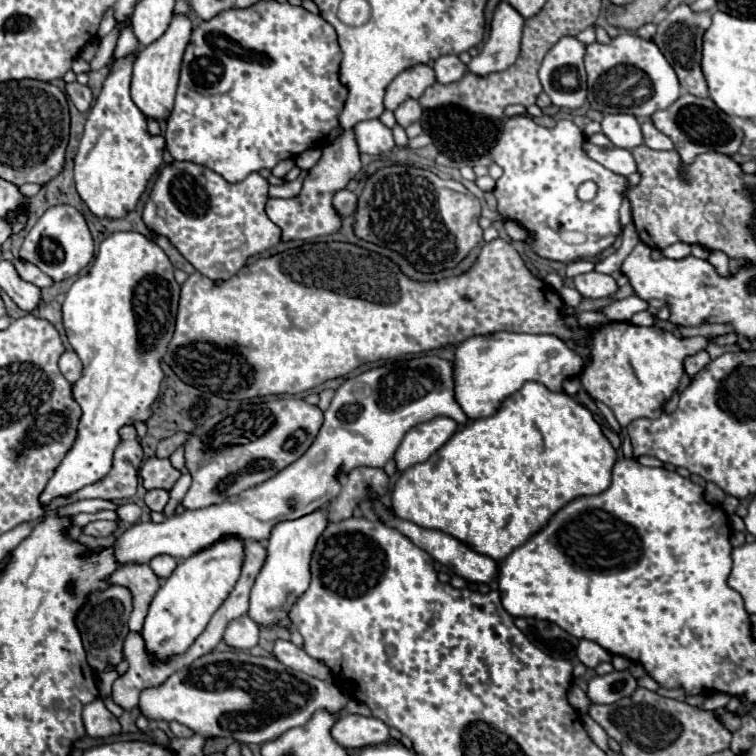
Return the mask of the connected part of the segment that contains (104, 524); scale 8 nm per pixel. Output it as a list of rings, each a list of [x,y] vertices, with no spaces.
[[[95,520],[95,522],[89,522],[87,526],[83,526],[83,534],[91,534],[91,536],[109,536],[115,532],[115,522],[109,522],[109,520]]]

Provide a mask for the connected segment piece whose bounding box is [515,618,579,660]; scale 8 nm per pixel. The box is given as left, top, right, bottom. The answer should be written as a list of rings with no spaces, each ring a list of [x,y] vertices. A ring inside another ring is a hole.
[[[517,618],[515,626],[527,634],[527,638],[539,646],[543,652],[551,654],[553,658],[561,660],[575,660],[579,640],[567,634],[563,628],[555,626],[553,622],[539,622],[533,618]]]

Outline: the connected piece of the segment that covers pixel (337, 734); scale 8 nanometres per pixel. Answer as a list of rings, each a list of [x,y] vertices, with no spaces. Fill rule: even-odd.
[[[343,714],[331,728],[331,736],[343,748],[375,746],[389,740],[389,728],[377,718],[359,714]]]

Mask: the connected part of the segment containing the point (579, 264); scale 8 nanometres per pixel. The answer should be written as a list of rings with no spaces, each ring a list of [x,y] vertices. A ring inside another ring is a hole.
[[[578,260],[567,264],[565,276],[573,278],[578,274],[584,274],[594,270],[595,263],[591,261]]]

